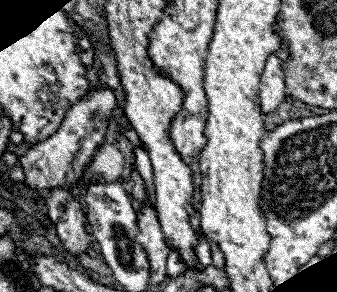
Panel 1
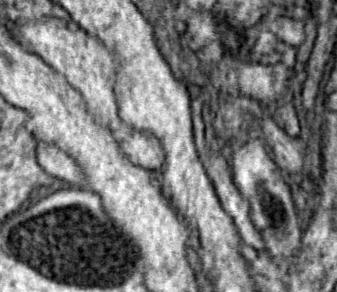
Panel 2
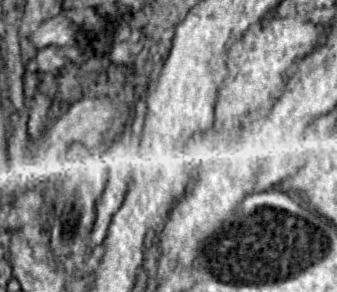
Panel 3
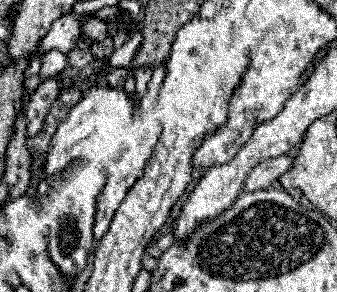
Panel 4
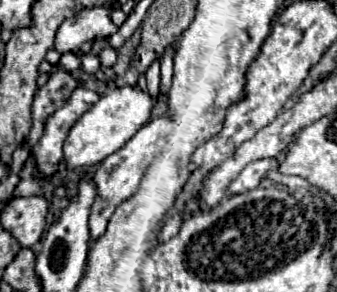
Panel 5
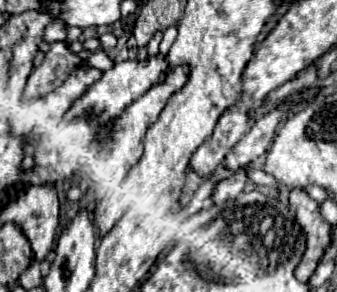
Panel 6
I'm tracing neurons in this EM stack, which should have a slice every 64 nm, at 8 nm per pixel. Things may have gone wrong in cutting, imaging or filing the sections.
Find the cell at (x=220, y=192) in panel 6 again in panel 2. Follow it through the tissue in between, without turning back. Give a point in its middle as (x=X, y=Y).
(x=56, y=163)

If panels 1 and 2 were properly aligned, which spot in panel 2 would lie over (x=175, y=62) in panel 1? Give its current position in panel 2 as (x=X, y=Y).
(x=110, y=84)

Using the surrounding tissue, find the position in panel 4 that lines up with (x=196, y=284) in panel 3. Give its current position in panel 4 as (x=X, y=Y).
(x=196, y=280)

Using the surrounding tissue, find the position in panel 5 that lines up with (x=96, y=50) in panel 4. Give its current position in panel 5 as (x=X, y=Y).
(x=101, y=56)

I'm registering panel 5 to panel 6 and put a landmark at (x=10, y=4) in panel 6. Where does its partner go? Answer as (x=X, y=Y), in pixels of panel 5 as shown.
(x=16, y=24)

